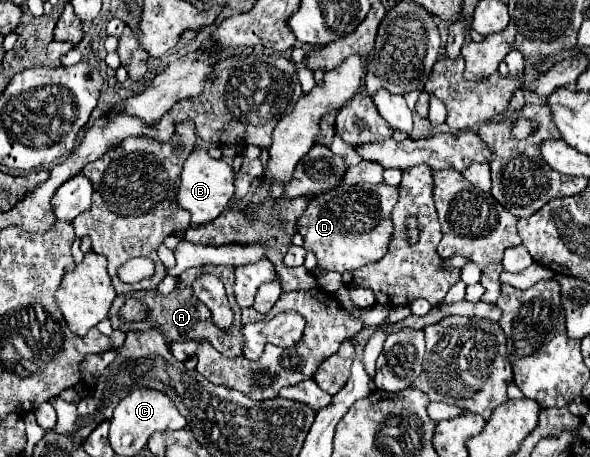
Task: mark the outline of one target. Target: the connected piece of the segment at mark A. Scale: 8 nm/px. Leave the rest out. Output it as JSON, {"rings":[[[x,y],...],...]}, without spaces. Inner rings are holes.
{"rings":[[[204,266],[204,268],[190,268],[186,272],[180,274],[180,282],[178,282],[178,290],[174,290],[170,296],[160,296],[156,290],[142,290],[142,292],[136,292],[136,294],[130,294],[130,298],[136,298],[144,308],[146,308],[146,320],[142,326],[134,324],[130,326],[130,322],[122,324],[118,312],[122,308],[122,304],[126,302],[128,296],[116,296],[116,300],[112,302],[112,308],[110,312],[114,314],[112,316],[112,326],[114,330],[120,328],[124,332],[128,330],[146,330],[146,328],[152,328],[152,326],[158,326],[162,330],[162,334],[166,336],[168,342],[184,342],[184,340],[208,340],[216,350],[220,350],[224,356],[238,356],[242,354],[242,326],[240,326],[240,306],[236,304],[236,298],[234,298],[234,266]],[[202,272],[210,272],[210,274],[216,274],[224,286],[226,286],[226,292],[228,292],[228,298],[230,298],[230,304],[232,304],[232,310],[234,310],[234,324],[230,326],[230,332],[222,332],[218,330],[218,326],[210,320],[210,310],[206,308],[206,304],[202,304],[200,300],[196,300],[192,296],[192,282],[202,274]]]}

